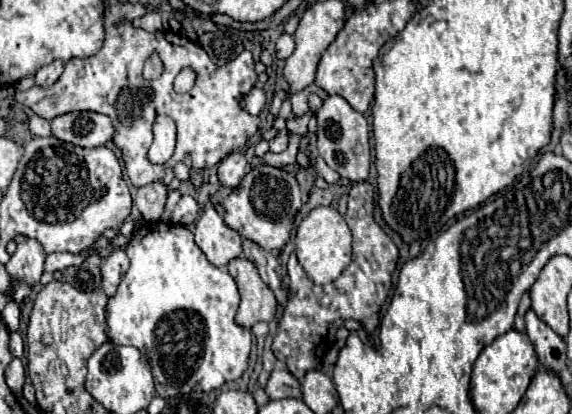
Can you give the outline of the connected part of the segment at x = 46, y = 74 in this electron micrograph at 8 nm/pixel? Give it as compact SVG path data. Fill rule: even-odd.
M52 61L36 73L36 85L52 85L64 71L64 61Z

